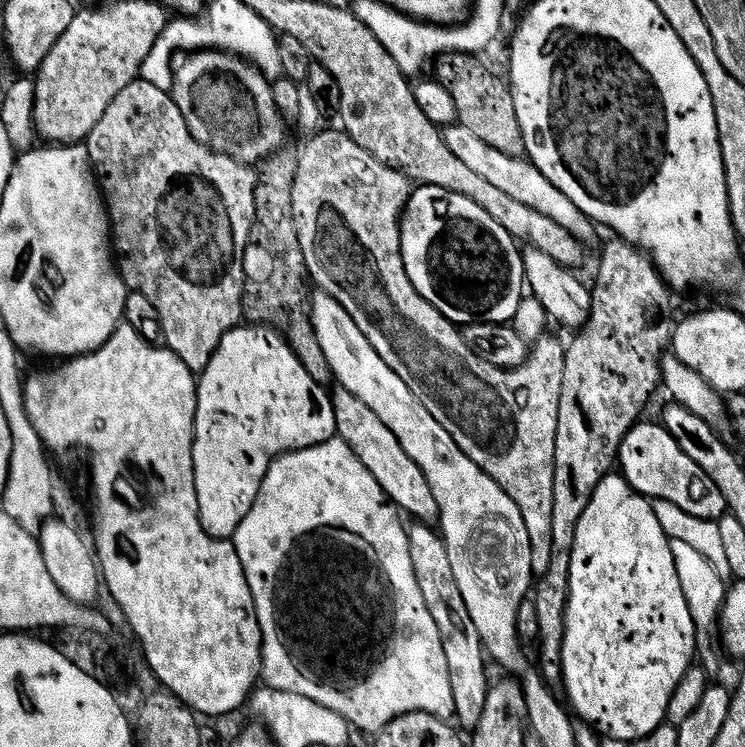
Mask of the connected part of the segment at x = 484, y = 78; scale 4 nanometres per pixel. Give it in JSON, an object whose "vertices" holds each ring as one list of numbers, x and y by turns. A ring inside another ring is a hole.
{"vertices":[[449,54,439,61,438,79,454,98,459,124,466,126,466,130,473,132,477,138,482,138,486,146,494,146,494,150,502,150,502,154,523,157,522,126,518,122,518,110,514,110,509,81,495,76,480,60,483,59,472,54]]}

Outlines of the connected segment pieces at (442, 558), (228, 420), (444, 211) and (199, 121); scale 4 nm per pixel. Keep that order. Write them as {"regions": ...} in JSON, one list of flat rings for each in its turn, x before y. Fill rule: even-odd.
{"regions":[[[419,522,409,523,407,530,418,588,422,590,422,598,426,598,426,610,430,610,434,626,438,626,442,650,446,650,446,666,450,670,450,691,454,693,456,707,455,723,461,729,475,730,478,722,482,722,482,712,486,710,486,694,490,687,489,657,485,653,482,638,474,627,474,621,470,618,470,610,466,610,462,590,458,590,458,581,455,580,454,570,450,567,450,554,444,545,443,535,435,527]],[[237,326,222,338,196,385,194,486,206,534,232,540,273,460,336,436,329,389,306,374,294,350,273,328]],[[417,187,409,195,408,206,404,210,400,245,406,274,418,294,422,294,430,306,437,308,453,324,508,324,515,318,518,306,526,296,524,258,517,241,505,228,498,226,498,222,494,222,478,202,470,202,470,198,450,190]],[[205,50,193,52,181,60,184,61,175,65,170,91,172,101,176,103,178,110,182,110,182,118,186,118,186,126,194,139,223,156,234,158,239,164,256,166,275,157,276,136,283,134,286,121,276,105,269,77,263,76,253,64,231,52]]]}

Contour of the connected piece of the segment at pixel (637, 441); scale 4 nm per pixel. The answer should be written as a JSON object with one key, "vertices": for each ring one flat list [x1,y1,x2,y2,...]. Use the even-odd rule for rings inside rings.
{"vertices":[[637,423,636,427,631,428,620,447,618,468,628,485,639,496,646,496,653,502,674,502,678,510,686,510,686,514,694,518,720,521,728,512,722,490,718,490,718,486,710,482,706,470,702,470,702,466,698,466,698,462,694,462,694,458,690,458,682,446,678,446,674,437,664,429,663,423,644,423]]}

